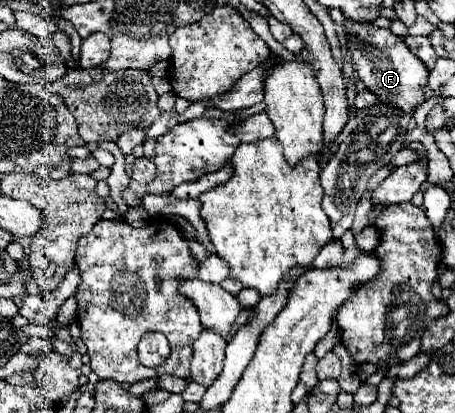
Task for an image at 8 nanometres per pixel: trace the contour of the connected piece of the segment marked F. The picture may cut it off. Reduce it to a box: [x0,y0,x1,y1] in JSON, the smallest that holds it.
[346,23,428,113]

